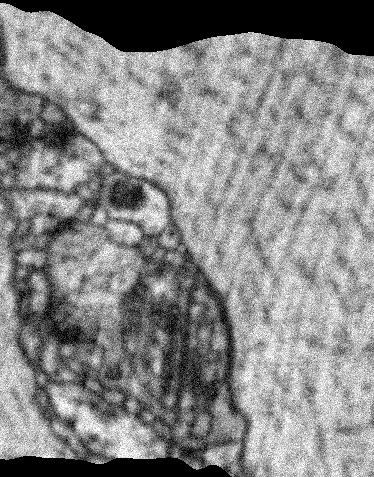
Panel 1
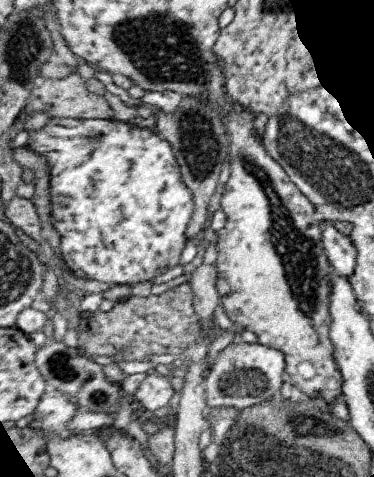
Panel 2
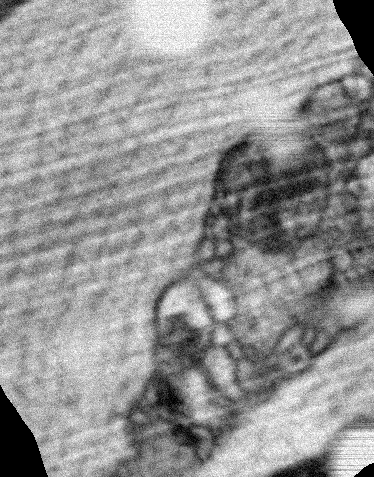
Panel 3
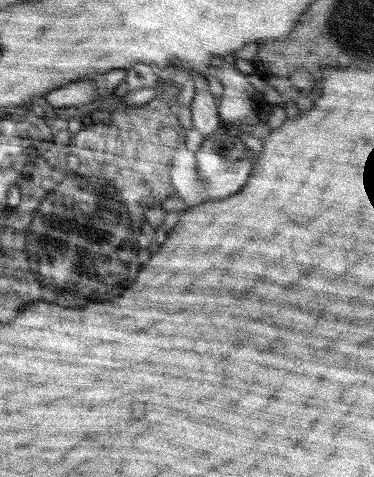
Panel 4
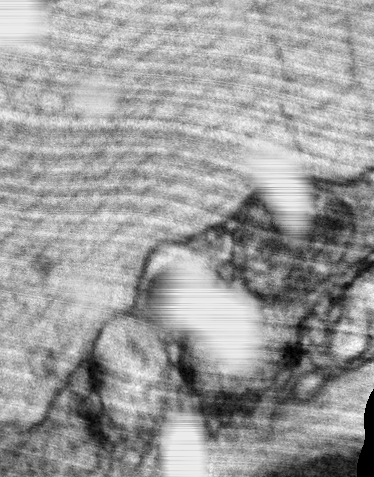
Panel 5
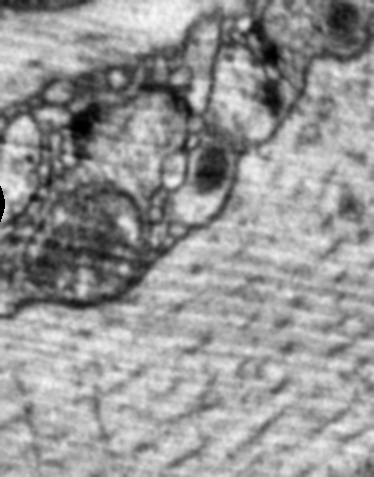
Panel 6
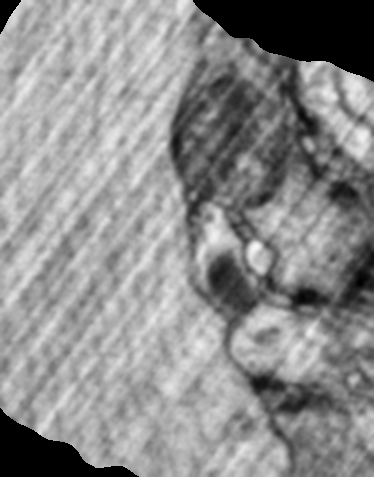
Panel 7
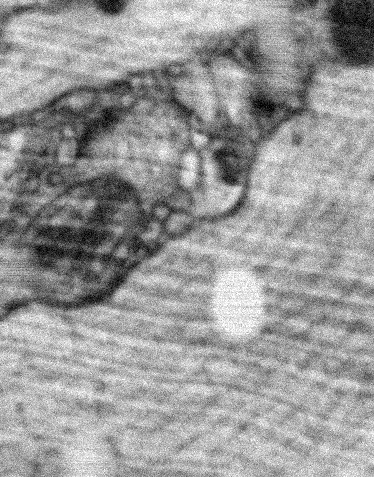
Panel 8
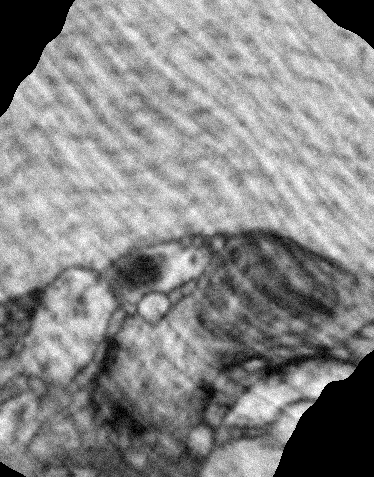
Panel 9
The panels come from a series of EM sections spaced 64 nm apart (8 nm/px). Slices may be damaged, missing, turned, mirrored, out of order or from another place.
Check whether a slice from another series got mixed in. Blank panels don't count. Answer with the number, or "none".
2

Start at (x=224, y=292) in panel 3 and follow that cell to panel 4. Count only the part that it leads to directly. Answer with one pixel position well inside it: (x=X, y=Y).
(x=189, y=185)

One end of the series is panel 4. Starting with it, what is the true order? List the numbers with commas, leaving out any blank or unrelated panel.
4, 3, 8, 1, 6, 5, 7, 9

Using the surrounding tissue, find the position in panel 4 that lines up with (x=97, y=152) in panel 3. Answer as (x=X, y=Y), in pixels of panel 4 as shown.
(x=233, y=353)

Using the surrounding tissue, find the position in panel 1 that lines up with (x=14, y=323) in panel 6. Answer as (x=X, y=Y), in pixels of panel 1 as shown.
(x=254, y=415)

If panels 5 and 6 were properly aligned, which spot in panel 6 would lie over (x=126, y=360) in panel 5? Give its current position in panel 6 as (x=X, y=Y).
(x=243, y=109)

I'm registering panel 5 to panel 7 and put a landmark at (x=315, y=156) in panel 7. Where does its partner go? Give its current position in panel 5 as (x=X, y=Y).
(x=314, y=315)

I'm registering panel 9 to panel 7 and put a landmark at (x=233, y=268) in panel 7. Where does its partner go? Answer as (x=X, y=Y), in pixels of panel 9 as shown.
(x=146, y=279)

